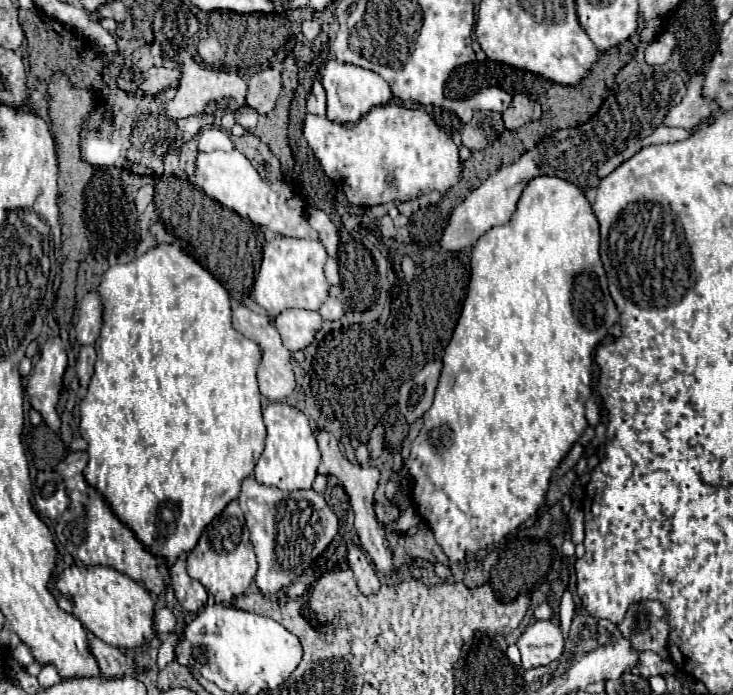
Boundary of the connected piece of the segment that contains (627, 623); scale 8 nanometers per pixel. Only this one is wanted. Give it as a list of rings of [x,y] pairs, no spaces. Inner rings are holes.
[[[646,600],[632,604],[618,624],[618,630],[626,640],[630,640],[634,650],[652,650],[662,658],[668,656],[668,616],[660,602]]]

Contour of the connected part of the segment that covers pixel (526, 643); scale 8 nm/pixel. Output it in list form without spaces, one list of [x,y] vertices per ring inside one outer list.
[[[550,620],[532,622],[520,636],[518,648],[522,654],[522,668],[538,668],[546,666],[552,660],[558,660],[564,648],[562,630],[558,624]]]

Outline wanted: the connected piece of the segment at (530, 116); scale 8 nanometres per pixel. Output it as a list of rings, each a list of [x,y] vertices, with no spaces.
[[[514,96],[510,108],[502,114],[504,124],[508,130],[518,130],[520,126],[524,126],[526,122],[538,120],[542,116],[542,108],[538,102],[530,100],[528,96]]]

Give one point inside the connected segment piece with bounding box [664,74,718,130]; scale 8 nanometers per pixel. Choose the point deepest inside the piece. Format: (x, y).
(694, 109)

